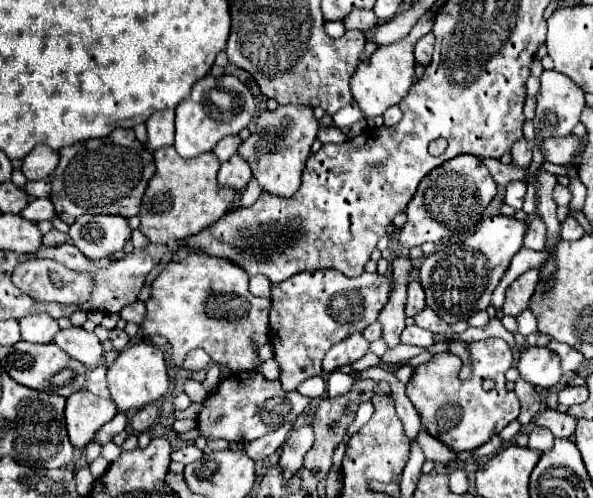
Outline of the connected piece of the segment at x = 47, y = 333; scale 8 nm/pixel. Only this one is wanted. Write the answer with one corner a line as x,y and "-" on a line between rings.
44,313
28,315
28,317
20,319
22,339
30,341
30,343
50,343
58,331
60,331
58,321

